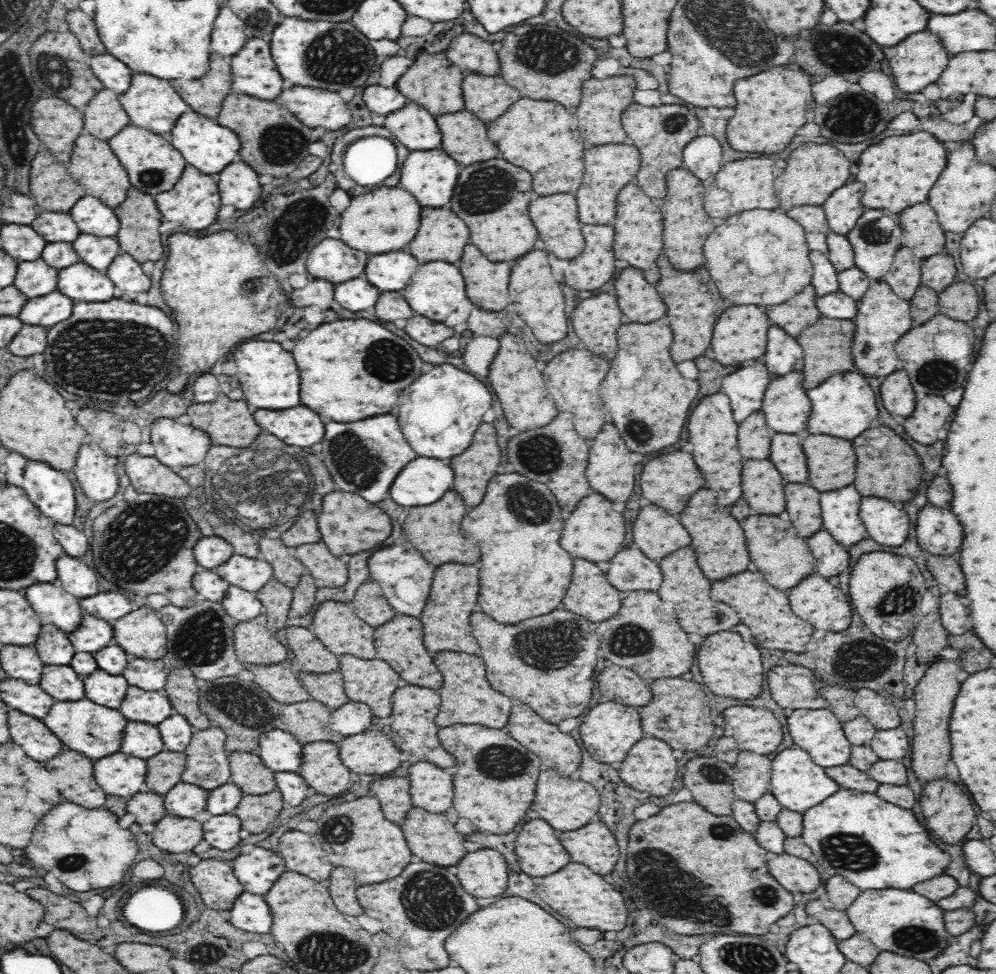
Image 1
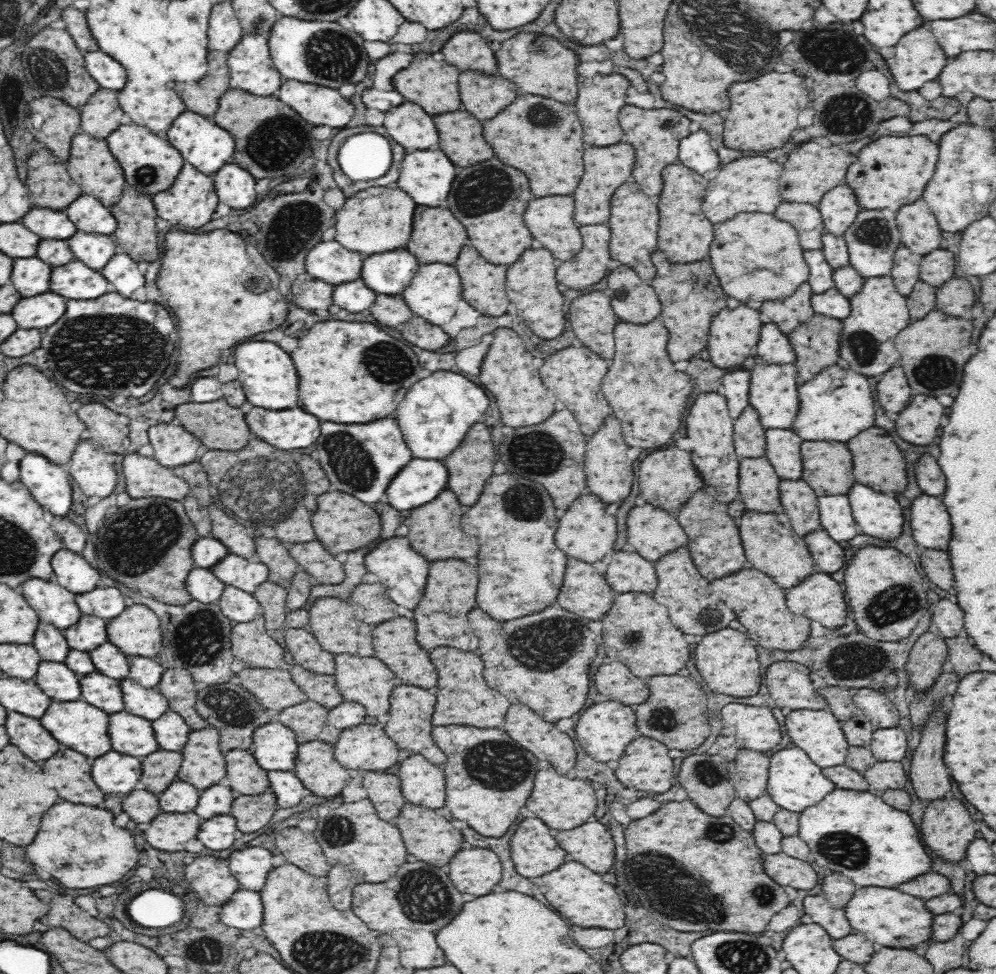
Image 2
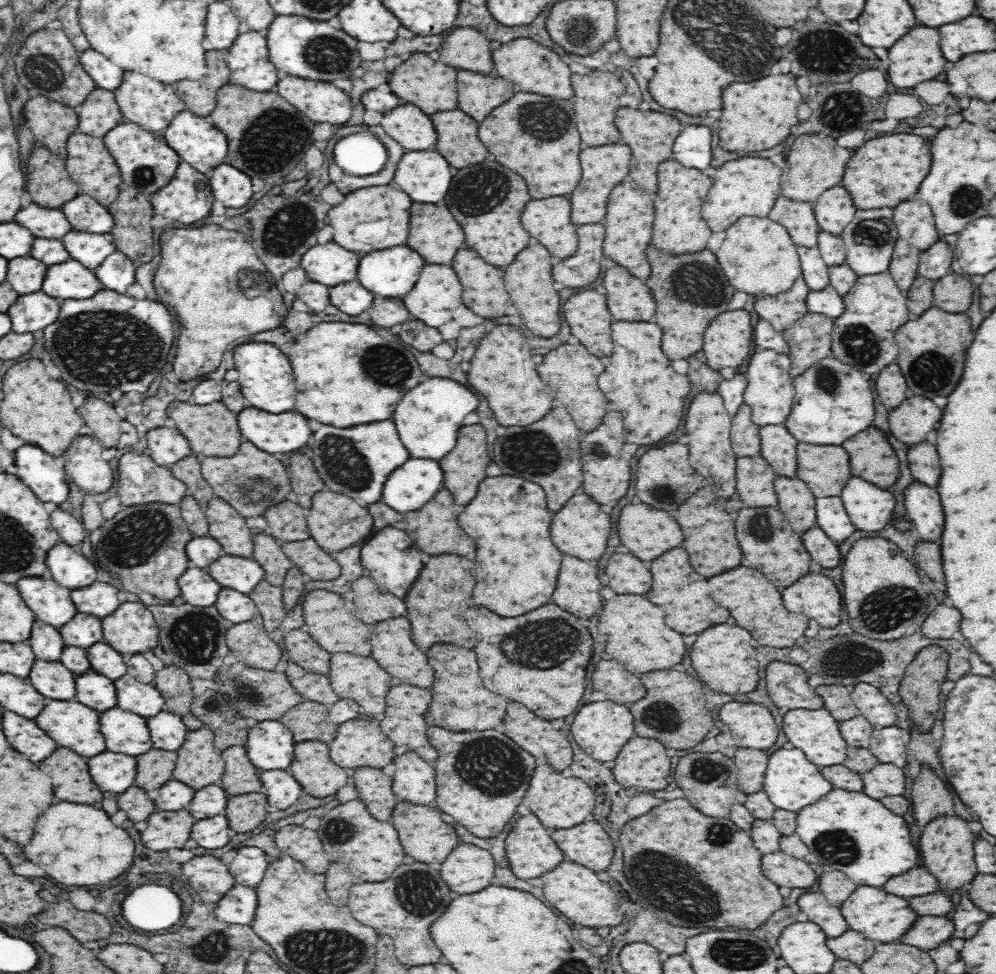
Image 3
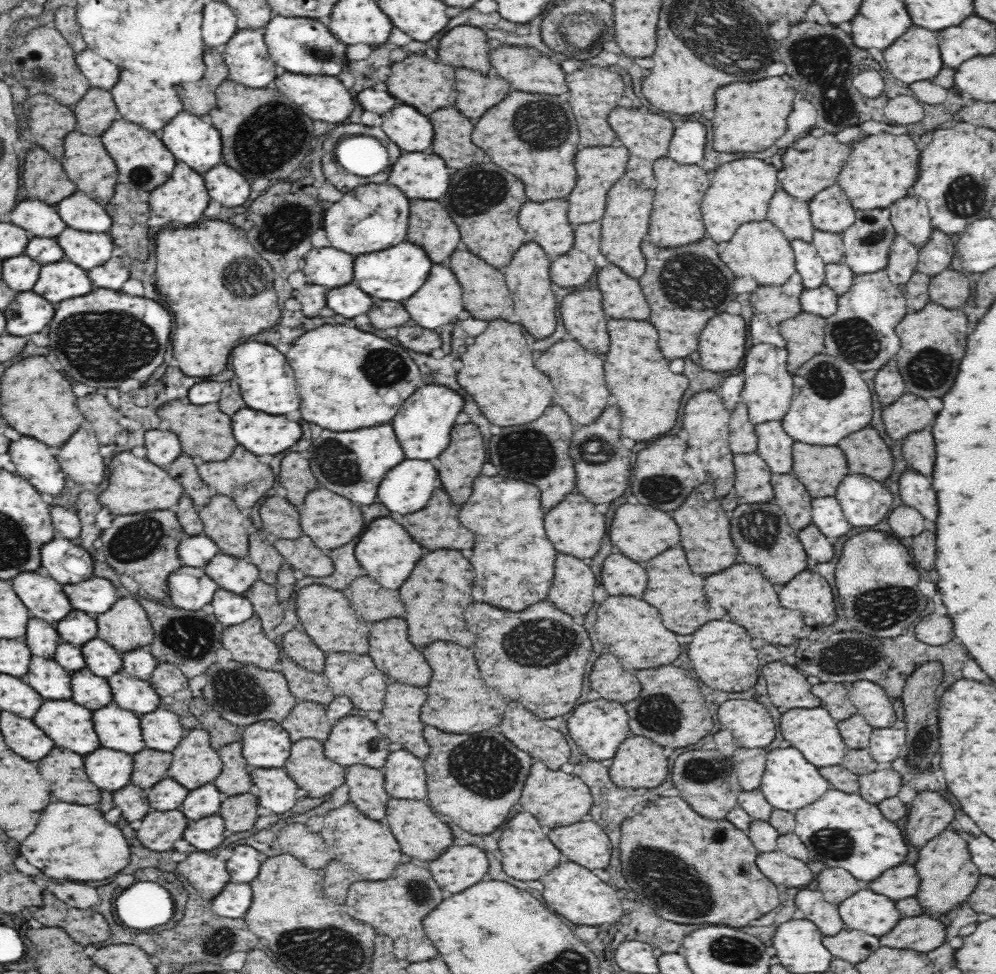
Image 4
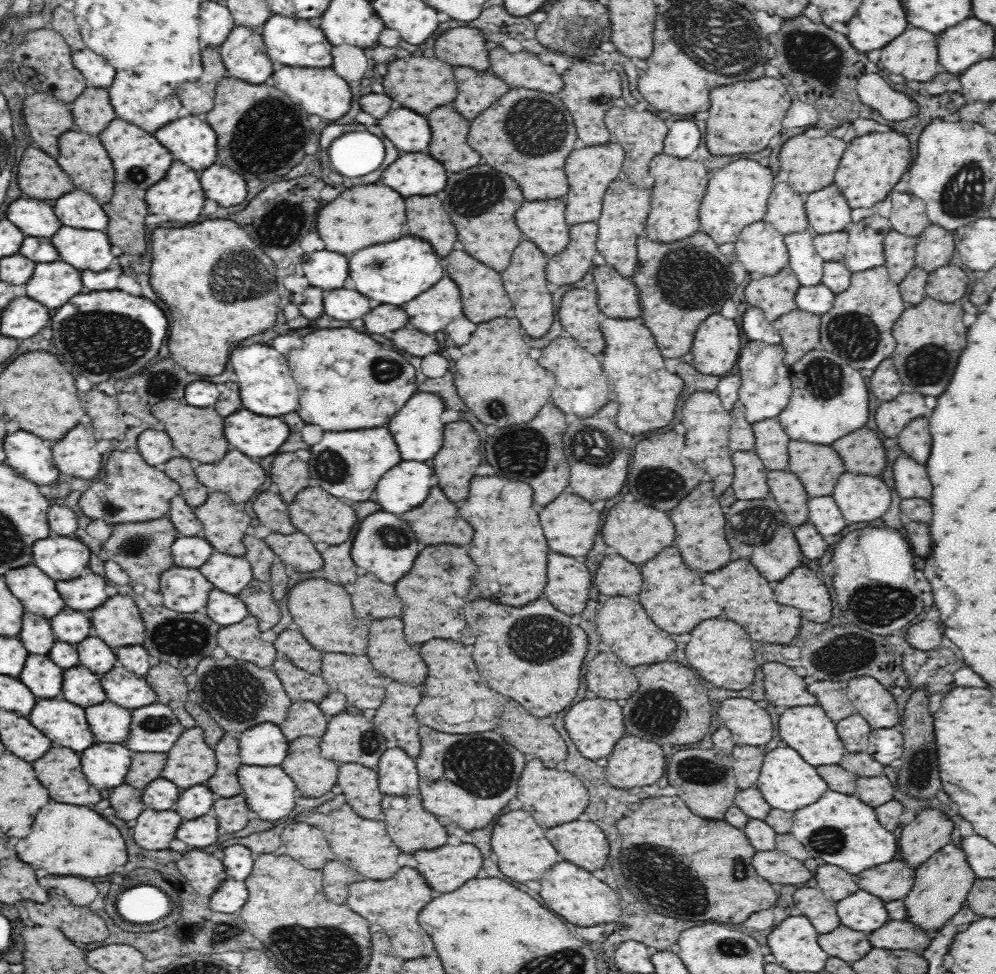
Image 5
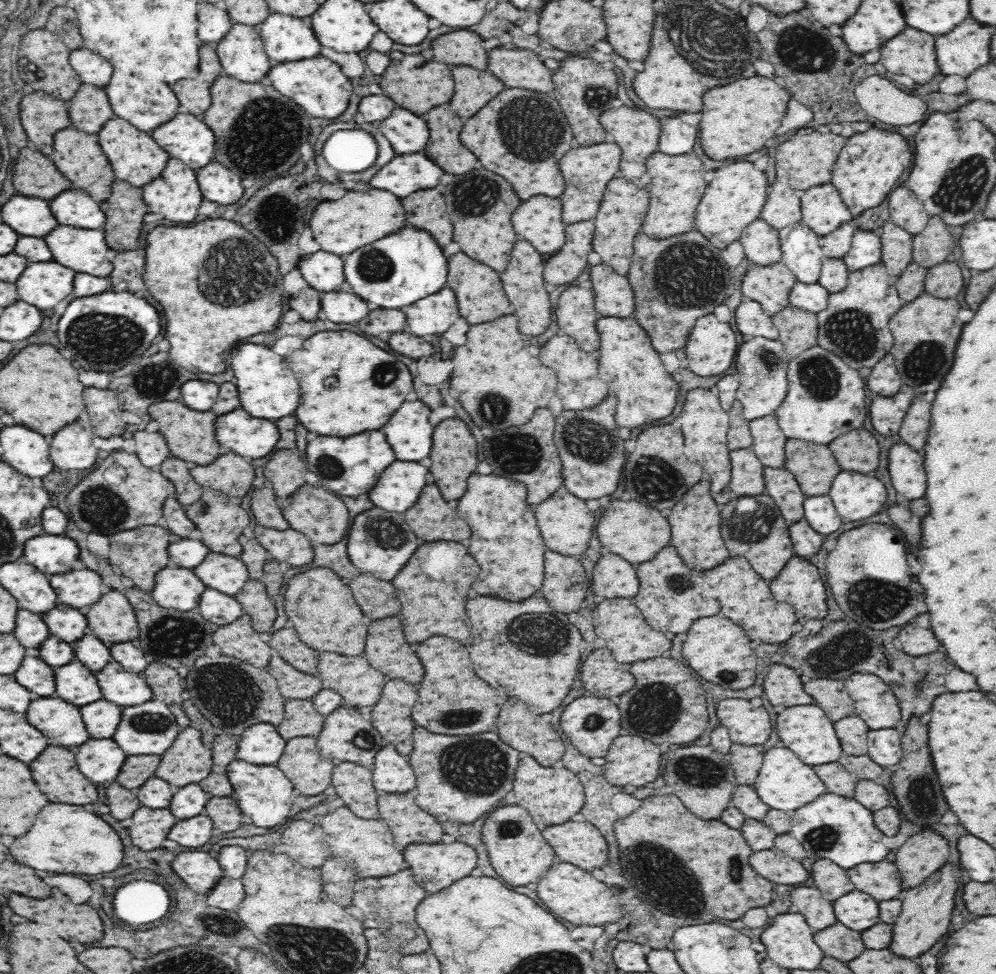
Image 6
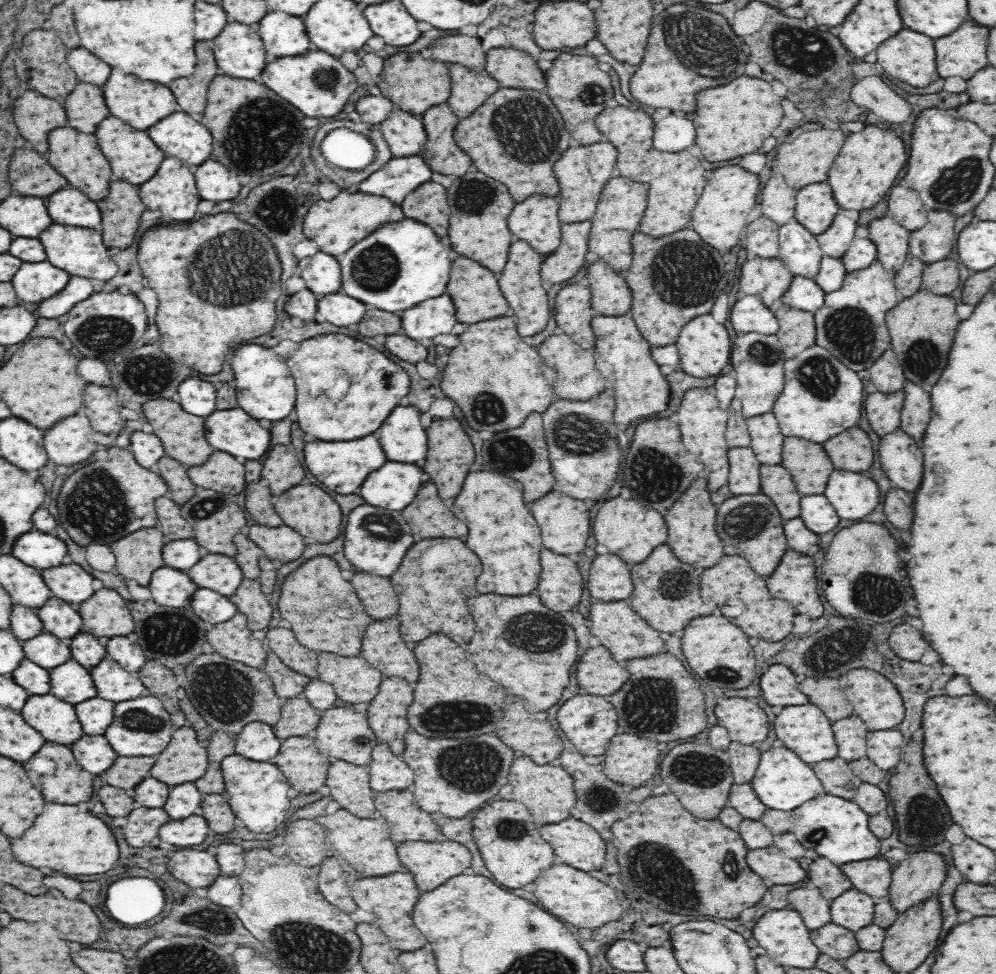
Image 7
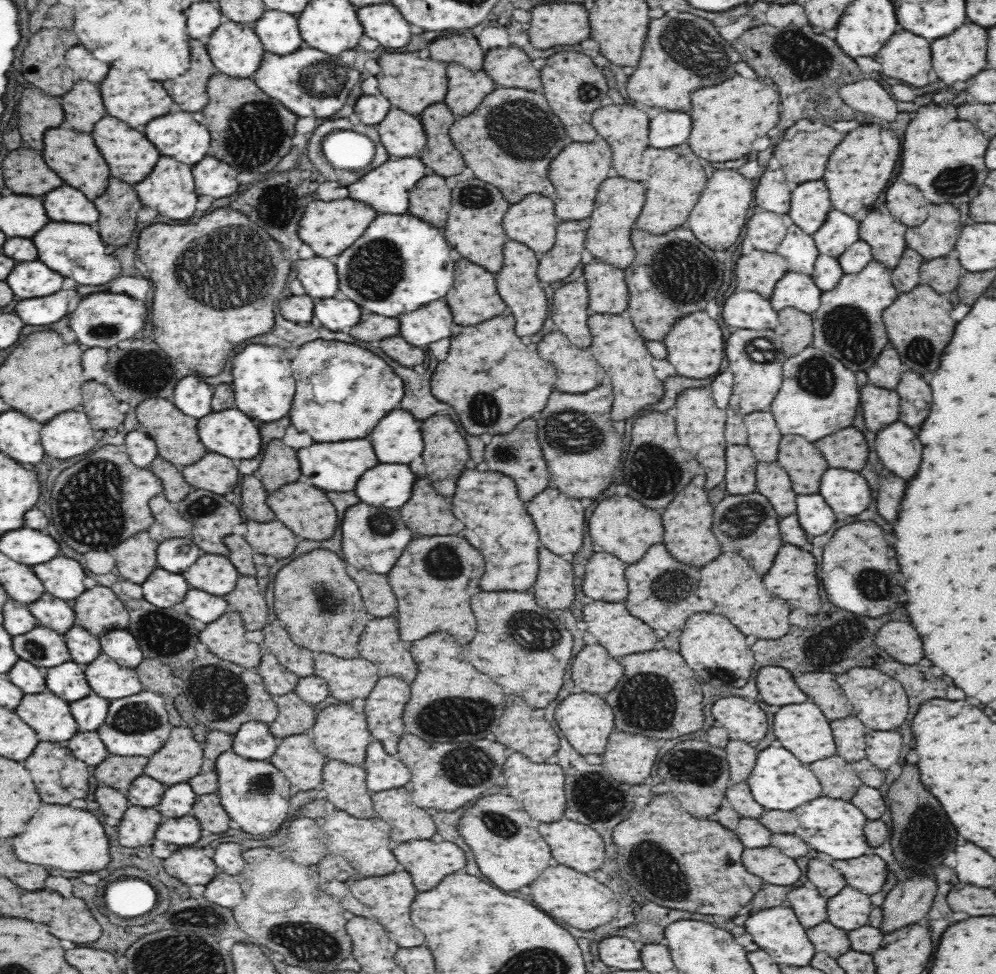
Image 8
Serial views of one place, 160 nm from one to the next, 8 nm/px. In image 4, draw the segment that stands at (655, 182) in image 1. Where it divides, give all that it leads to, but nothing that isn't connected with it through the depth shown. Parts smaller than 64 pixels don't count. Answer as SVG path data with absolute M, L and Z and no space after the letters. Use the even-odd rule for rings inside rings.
M616 107L610 111L610 126L614 128L614 132L618 134L618 144L622 144L628 149L630 160L628 160L628 170L626 176L632 180L644 180L644 178L652 178L652 164L654 160L666 156L668 150L668 142L674 134L673 122L668 118L658 114L650 114L650 112L640 112L640 110L632 110L630 107Z

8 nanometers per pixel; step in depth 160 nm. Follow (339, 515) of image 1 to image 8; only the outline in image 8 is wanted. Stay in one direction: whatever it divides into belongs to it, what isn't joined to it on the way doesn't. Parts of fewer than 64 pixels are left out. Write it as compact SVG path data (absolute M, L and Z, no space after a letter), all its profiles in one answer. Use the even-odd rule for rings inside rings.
M292 482L290 486L282 486L280 490L272 492L268 496L268 506L278 514L278 518L297 536L302 536L306 540L328 540L334 536L338 528L338 518L336 518L336 508L332 502L326 498L326 494L314 486Z

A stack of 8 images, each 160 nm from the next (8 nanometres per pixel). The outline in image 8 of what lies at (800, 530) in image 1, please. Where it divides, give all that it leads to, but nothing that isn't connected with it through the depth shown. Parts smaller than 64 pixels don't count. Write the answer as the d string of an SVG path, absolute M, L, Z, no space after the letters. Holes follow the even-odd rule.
M757 461L756 492L763 494L772 508L781 516L796 512L796 496L792 490L788 474L778 466L778 462Z

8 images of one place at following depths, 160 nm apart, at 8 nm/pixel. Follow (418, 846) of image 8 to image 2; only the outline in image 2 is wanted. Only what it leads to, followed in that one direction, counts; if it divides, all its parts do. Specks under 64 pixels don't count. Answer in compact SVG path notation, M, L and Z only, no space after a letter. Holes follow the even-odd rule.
M486 848L460 850L448 864L448 876L460 892L485 896L491 894L492 888L500 882L502 864L498 856Z

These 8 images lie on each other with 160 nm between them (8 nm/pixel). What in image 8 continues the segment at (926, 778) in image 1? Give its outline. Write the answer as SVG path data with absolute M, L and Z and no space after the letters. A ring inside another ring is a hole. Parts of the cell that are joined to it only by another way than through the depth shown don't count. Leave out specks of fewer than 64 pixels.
M932 874L914 875L909 880L896 883L881 907L882 922L880 931L883 935L903 929L908 924L916 924L926 918L938 883Z

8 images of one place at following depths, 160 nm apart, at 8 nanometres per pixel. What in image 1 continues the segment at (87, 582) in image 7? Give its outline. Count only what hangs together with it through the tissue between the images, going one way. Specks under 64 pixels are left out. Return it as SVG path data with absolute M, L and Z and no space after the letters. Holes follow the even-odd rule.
M115 591L97 592L91 597L79 599L79 603L90 615L109 622L118 621L132 612L130 600Z

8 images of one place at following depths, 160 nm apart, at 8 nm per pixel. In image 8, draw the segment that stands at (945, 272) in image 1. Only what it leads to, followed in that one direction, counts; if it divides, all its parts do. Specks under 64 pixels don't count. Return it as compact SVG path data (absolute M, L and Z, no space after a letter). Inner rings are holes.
M950 202L932 204L930 216L924 224L906 230L908 248L916 250L925 260L946 256L954 250L962 222L960 212Z

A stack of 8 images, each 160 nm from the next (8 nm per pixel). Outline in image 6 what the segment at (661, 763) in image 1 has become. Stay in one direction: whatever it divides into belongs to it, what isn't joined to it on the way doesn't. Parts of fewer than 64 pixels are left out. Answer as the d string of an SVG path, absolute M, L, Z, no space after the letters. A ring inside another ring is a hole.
M621 734L612 742L608 754L605 756L604 779L618 787L626 786L626 784L644 786L658 778L660 760L662 760L662 752L655 742L638 738L638 736L630 736L630 734L628 736Z

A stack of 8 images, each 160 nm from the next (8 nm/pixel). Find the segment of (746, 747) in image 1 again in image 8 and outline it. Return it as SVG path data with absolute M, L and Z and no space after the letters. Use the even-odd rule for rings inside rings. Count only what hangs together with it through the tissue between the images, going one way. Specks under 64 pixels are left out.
M736 695L714 701L711 712L718 726L724 727L730 739L747 743L762 740L768 732L768 718L757 704Z

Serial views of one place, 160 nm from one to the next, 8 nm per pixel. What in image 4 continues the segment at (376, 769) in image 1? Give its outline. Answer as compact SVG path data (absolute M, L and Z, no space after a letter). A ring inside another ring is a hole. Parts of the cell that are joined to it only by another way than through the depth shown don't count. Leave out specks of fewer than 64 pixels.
M351 714L335 720L330 736L323 742L326 758L342 764L343 767L360 764L378 769L380 766L384 766L386 758L390 754L388 746L390 746L391 740L383 732L380 732L375 722L366 717L360 718L360 716Z

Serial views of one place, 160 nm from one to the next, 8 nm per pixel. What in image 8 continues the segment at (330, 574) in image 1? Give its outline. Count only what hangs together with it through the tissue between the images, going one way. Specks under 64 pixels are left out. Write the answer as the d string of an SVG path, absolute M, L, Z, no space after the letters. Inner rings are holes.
M274 520L274 522L254 522L246 521L248 531L244 534L244 538L255 552L262 555L272 554L278 558L286 558L296 548L297 535L292 534L287 526L282 522Z

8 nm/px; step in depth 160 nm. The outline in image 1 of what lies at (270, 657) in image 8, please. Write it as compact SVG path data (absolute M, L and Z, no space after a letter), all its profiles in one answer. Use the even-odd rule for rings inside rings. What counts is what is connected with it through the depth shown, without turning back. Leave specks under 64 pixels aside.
M340 670L333 673L312 673L297 671L297 677L312 699L325 704L332 711L350 701Z

